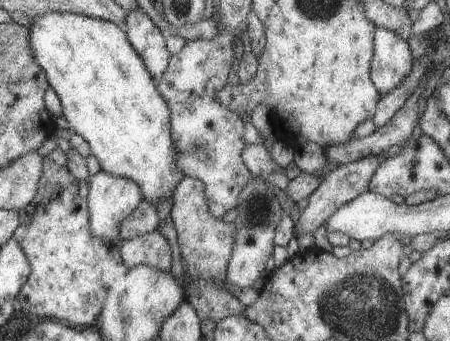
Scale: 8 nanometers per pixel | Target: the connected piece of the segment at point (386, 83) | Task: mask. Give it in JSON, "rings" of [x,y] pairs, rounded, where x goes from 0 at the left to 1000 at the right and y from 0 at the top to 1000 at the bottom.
{"rings":[[[838,79],[831,100],[829,240],[831,255],[862,279],[893,249],[918,205],[920,164],[909,126],[876,91]]]}

